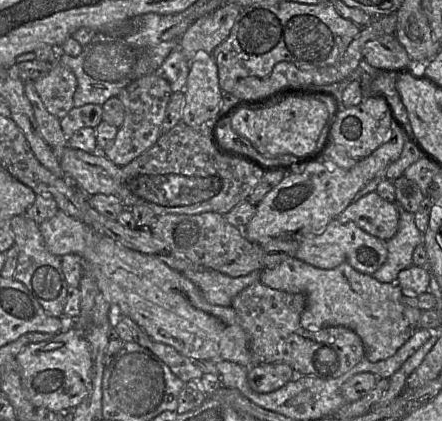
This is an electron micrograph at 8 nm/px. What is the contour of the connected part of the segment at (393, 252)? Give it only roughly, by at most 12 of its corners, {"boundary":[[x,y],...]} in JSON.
{"boundary":[[397,201],[398,231],[386,242],[385,263],[373,273],[382,283],[397,283],[399,272],[413,265],[424,235],[415,214]]}

